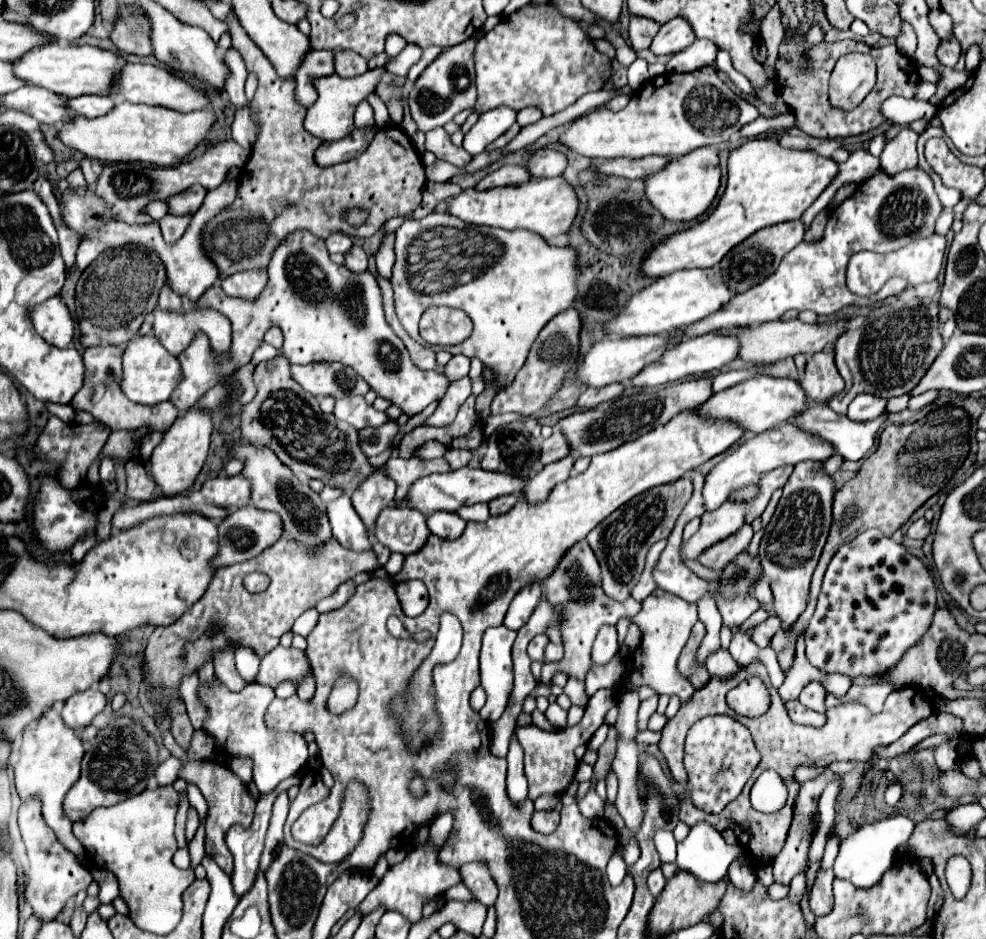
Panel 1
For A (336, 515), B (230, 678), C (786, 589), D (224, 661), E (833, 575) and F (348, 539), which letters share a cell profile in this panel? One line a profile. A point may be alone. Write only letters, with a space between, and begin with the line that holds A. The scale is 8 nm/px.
A F
B D
C
E

